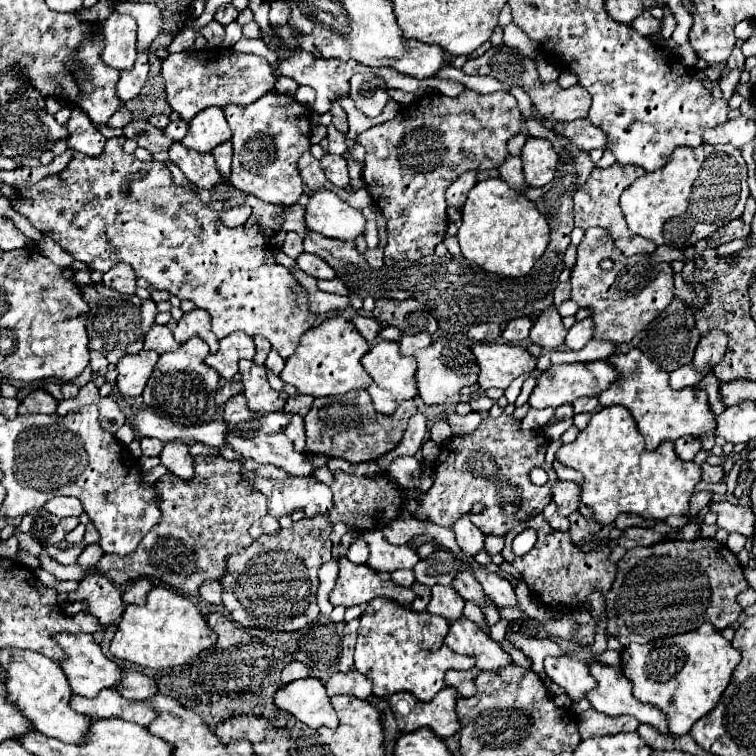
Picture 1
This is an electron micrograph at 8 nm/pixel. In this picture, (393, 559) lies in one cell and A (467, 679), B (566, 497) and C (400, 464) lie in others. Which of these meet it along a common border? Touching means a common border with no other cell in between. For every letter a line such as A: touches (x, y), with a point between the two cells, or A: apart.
A: apart
B: apart
C: apart

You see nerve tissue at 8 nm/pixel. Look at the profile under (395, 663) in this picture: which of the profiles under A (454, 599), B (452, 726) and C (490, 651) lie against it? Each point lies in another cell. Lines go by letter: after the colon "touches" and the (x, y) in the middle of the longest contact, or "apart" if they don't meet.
A: touches (438, 615)
B: touches (415, 696)
C: touches (457, 652)

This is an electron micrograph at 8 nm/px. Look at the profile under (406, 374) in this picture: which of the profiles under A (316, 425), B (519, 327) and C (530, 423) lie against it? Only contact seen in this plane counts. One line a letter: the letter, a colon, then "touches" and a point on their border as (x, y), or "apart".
A: touches (381, 413)
B: apart
C: apart

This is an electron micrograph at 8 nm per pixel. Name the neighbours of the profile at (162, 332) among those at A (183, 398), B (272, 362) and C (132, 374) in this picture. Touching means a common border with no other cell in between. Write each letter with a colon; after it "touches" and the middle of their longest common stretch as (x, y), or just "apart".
A: touches (170, 351)
B: apart
C: touches (151, 350)

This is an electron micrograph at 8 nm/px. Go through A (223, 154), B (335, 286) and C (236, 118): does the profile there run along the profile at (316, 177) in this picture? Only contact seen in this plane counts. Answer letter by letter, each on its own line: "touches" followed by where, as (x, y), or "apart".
A: apart
B: apart
C: touches (297, 167)

